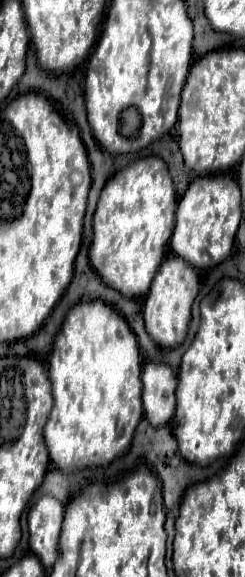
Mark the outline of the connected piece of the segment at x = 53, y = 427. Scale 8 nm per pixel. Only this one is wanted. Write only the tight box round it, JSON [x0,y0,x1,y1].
[44,299,142,471]

